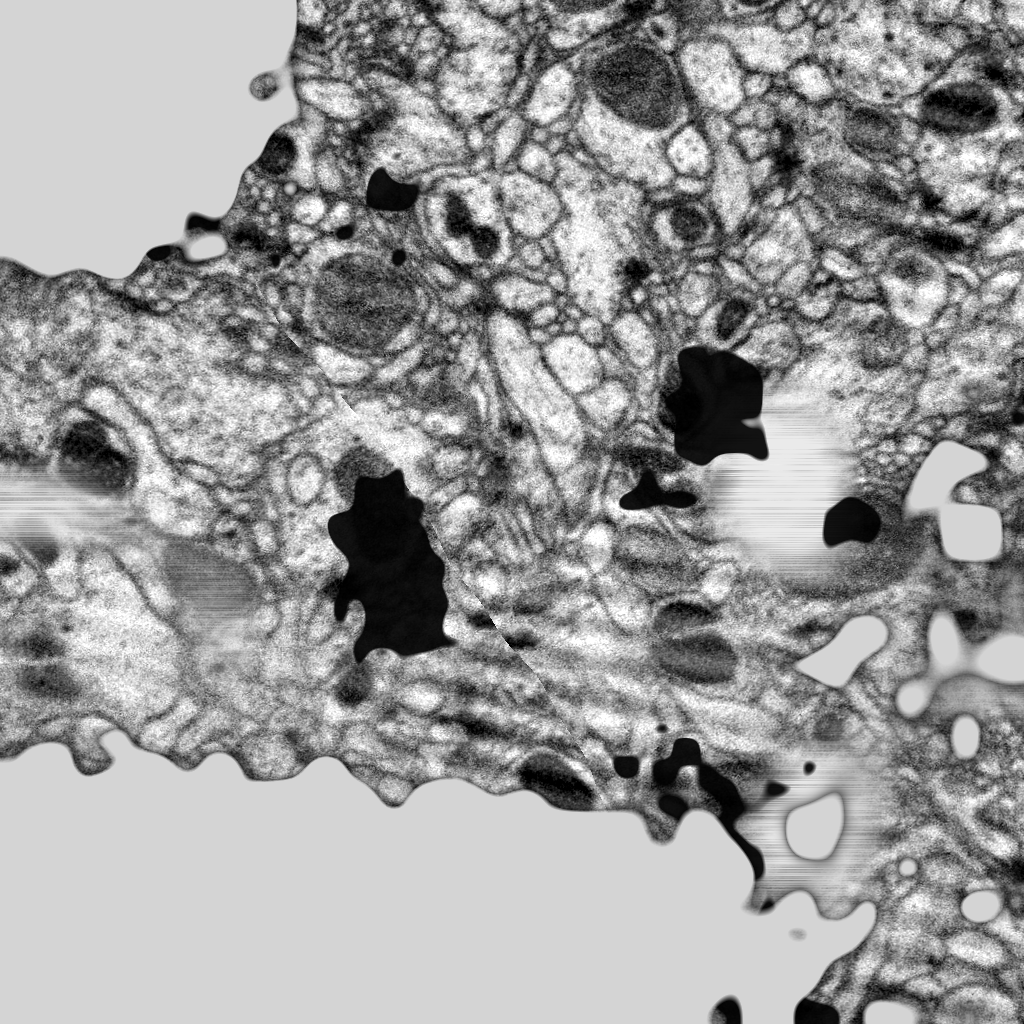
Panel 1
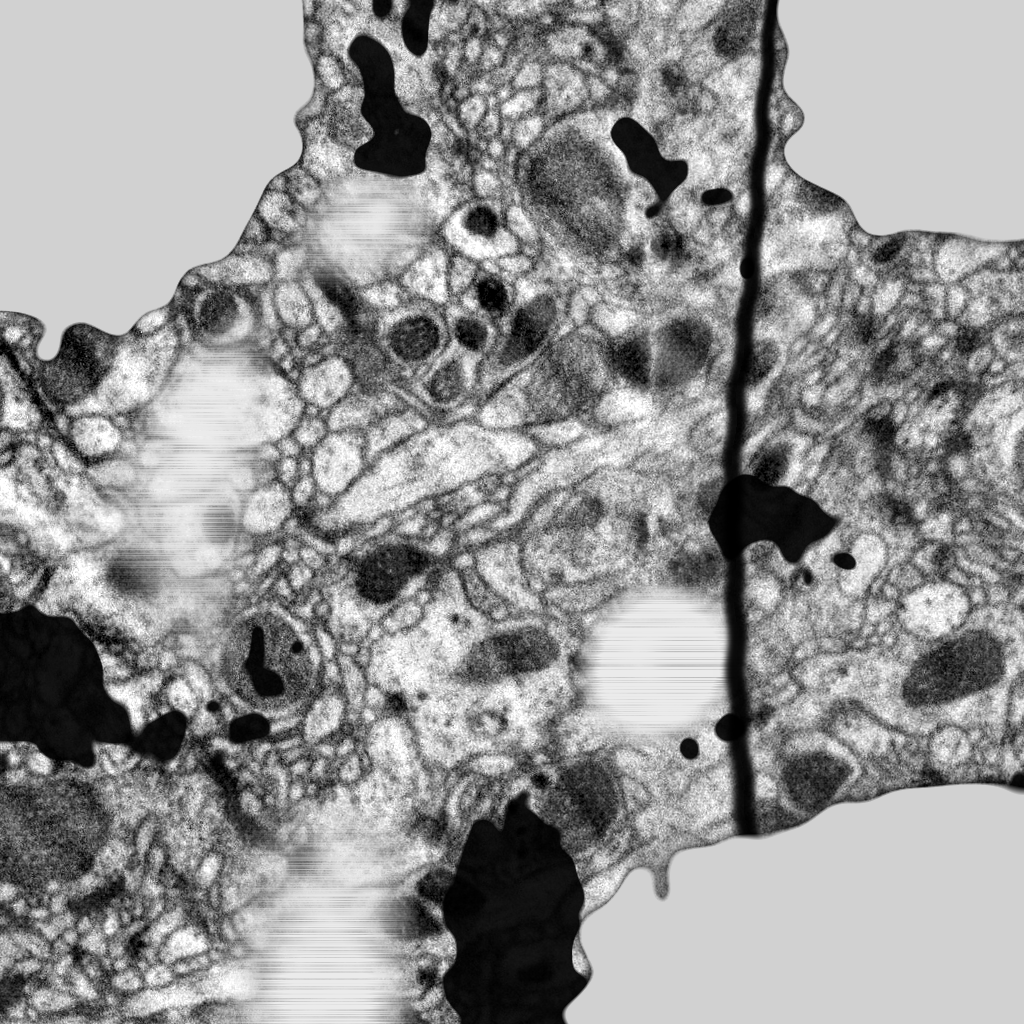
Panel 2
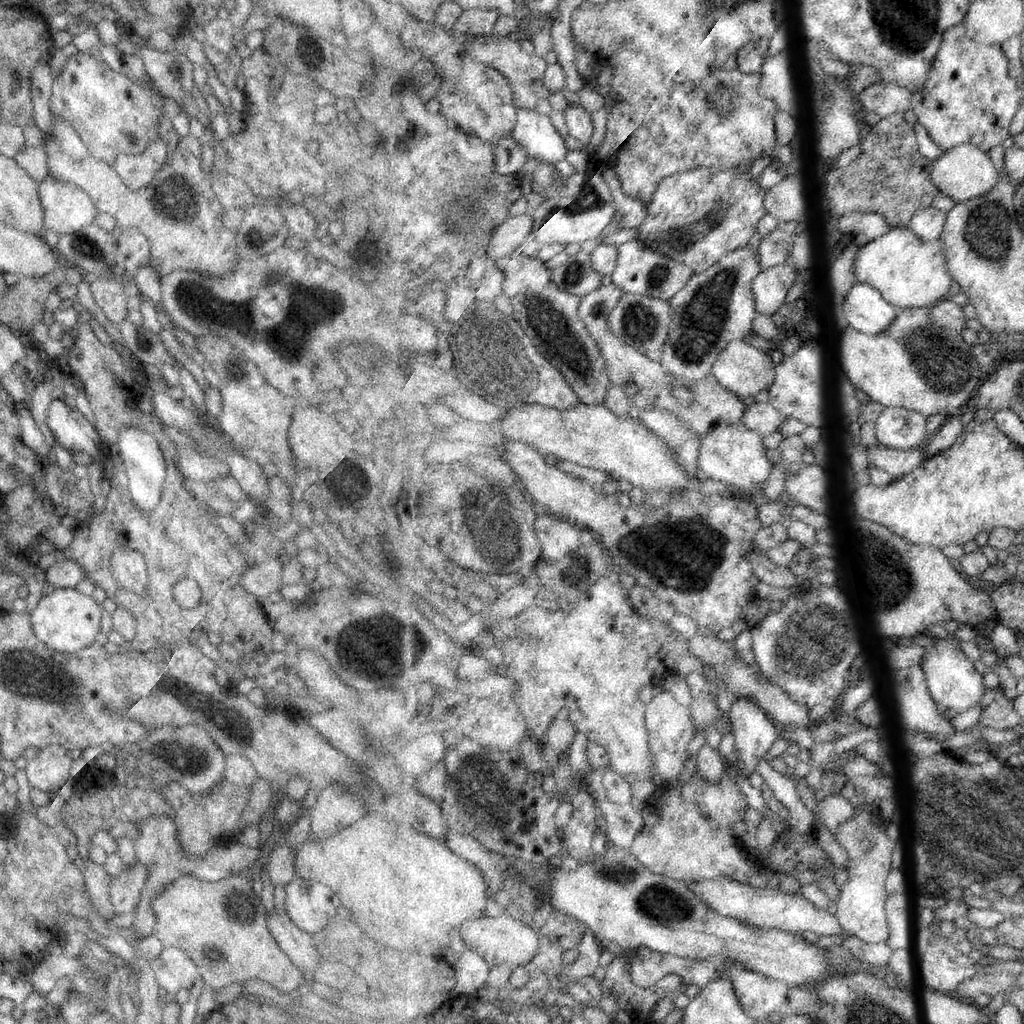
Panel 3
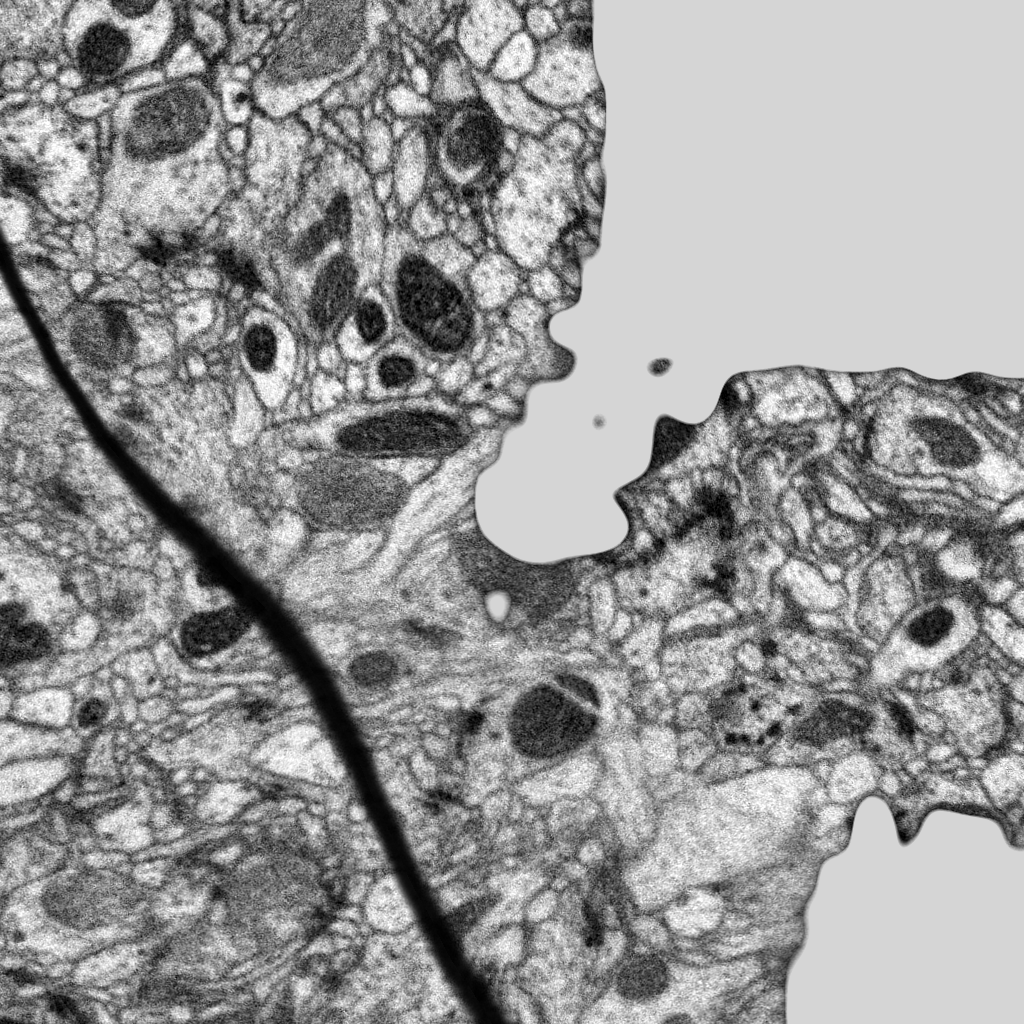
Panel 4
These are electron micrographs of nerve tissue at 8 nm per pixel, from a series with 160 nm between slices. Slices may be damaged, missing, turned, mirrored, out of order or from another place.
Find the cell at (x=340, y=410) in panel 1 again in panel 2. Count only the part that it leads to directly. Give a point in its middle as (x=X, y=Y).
(x=455, y=663)

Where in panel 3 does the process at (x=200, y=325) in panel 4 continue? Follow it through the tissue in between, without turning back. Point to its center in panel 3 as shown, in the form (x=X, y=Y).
(x=535, y=132)

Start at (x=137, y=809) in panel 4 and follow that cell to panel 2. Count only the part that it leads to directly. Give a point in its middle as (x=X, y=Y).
(x=1019, y=339)

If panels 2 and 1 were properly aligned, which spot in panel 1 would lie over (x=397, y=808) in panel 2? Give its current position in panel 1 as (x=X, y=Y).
(x=204, y=410)

